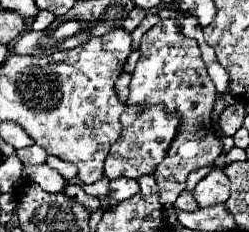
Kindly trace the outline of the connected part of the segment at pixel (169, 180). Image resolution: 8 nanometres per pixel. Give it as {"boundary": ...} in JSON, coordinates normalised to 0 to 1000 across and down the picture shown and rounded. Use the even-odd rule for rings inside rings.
{"boundary":[[[643,82],[578,159],[562,194],[562,254],[530,315],[522,418],[506,444],[546,453],[659,453],[683,478],[707,478],[731,513],[723,565],[675,642],[667,685],[627,720],[618,763],[643,806],[643,875],[667,901],[691,901],[715,841],[747,815],[747,763],[827,711],[859,711],[876,659],[900,659],[892,608],[867,591],[843,478],[867,435],[867,375],[827,315],[827,280],[803,246],[795,185],[755,168],[707,116],[707,82]]]}

